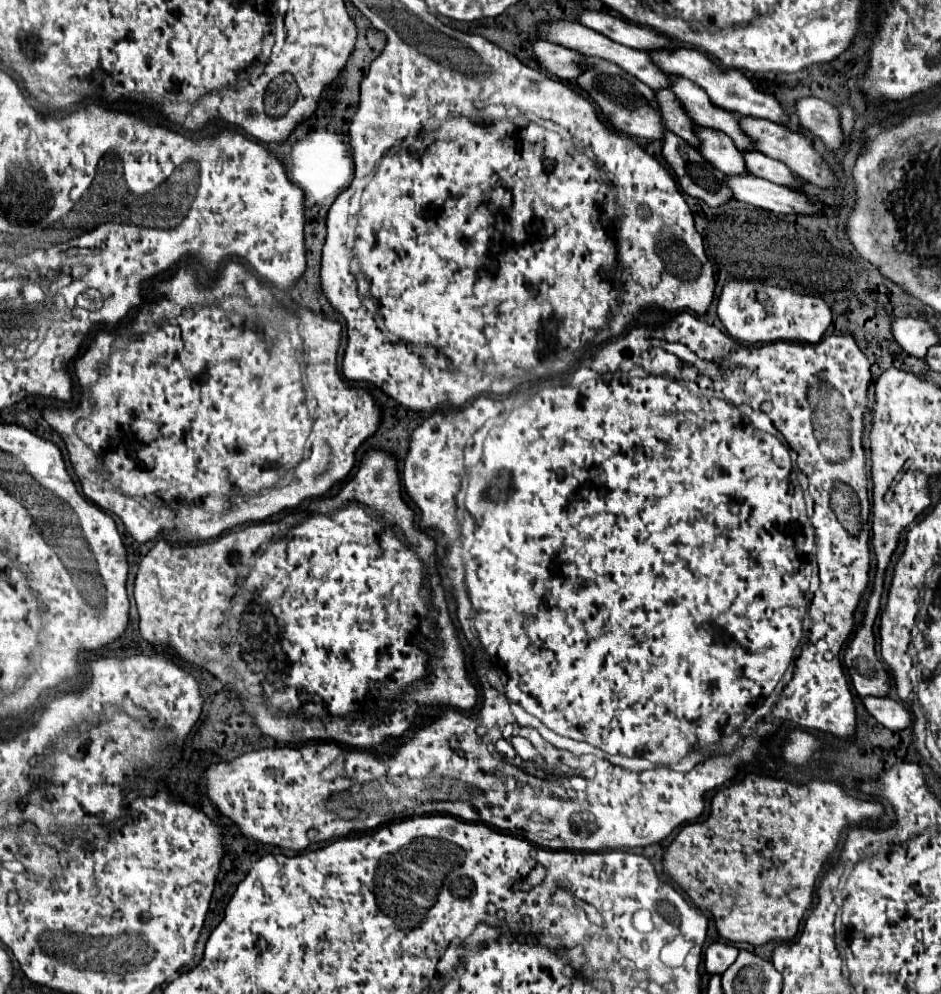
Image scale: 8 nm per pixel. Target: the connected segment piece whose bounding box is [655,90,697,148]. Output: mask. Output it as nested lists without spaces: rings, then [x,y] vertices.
[[[657,90],[655,98],[659,104],[659,112],[661,112],[665,128],[697,148],[697,138],[693,138],[693,122],[679,108],[679,102],[677,102],[677,98],[673,98],[671,90]]]

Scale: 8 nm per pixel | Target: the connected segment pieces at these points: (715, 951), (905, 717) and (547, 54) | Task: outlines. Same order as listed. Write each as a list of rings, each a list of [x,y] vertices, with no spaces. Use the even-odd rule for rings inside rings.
[[[713,942],[707,950],[705,950],[705,970],[707,974],[723,974],[737,958],[739,950],[735,952],[733,944],[721,944],[721,942]]]
[[[877,696],[863,698],[863,704],[877,722],[881,722],[885,728],[889,728],[893,732],[903,730],[911,724],[911,714],[901,704],[897,704],[895,700],[887,698],[887,696],[885,698],[877,698]]]
[[[533,42],[533,56],[537,60],[537,66],[561,80],[575,80],[575,76],[581,72],[581,66],[577,66],[577,58],[581,54],[567,50],[563,46],[551,46],[551,42]]]

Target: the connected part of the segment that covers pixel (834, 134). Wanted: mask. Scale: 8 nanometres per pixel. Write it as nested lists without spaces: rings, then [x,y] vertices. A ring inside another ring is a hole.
[[[801,98],[795,102],[795,114],[799,116],[801,130],[821,138],[831,150],[841,146],[841,126],[833,104],[819,98]]]

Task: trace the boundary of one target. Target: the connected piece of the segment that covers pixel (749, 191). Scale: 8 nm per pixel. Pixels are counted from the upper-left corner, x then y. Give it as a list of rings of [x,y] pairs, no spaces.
[[[751,174],[725,176],[725,184],[731,188],[735,200],[741,200],[765,210],[773,210],[781,214],[801,214],[801,212],[823,210],[819,202],[809,202],[803,194]]]

